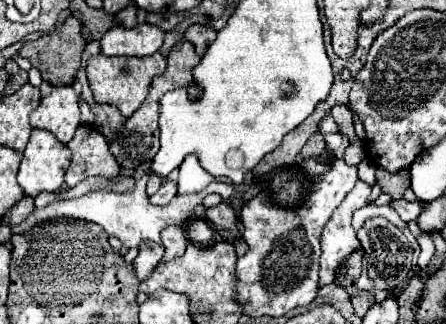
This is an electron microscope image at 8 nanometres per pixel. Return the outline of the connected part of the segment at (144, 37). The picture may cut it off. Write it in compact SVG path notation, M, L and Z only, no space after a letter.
M136 25L132 29L128 27L114 27L110 29L102 39L102 53L104 55L154 55L160 51L164 43L164 31L156 25Z

